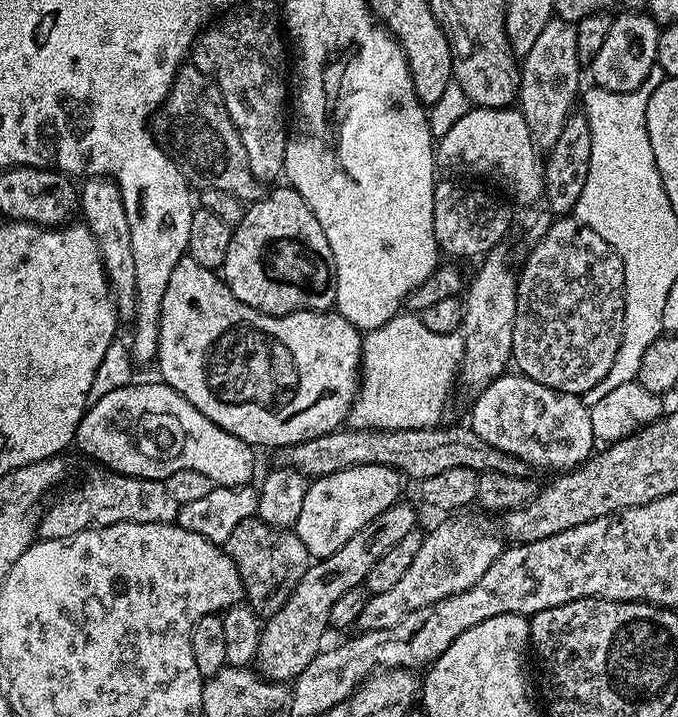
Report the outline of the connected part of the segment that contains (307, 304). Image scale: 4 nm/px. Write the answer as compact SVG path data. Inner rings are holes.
M291 186L283 187L273 187L245 207L242 222L232 228L230 250L226 250L222 269L223 283L238 302L267 316L327 312L336 302L330 246L310 206Z

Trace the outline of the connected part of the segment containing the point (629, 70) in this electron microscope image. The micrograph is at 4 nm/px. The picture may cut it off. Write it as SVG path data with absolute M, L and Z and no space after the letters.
M624 12L613 19L610 34L606 34L606 42L602 42L602 50L594 54L594 62L590 66L591 83L595 87L611 92L629 92L642 86L646 74L657 67L656 51L661 29L651 15L641 12Z

